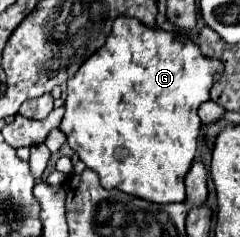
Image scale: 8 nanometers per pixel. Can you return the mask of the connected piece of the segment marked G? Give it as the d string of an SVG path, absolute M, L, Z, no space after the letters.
M119 17L105 45L67 81L65 115L59 131L67 135L67 145L79 155L87 169L99 175L105 189L119 189L153 203L183 203L183 181L193 163L199 139L197 109L209 101L213 77L221 73L221 69L221 61L207 59L191 39L181 41L179 37L177 41L175 33L149 29L137 19Z

